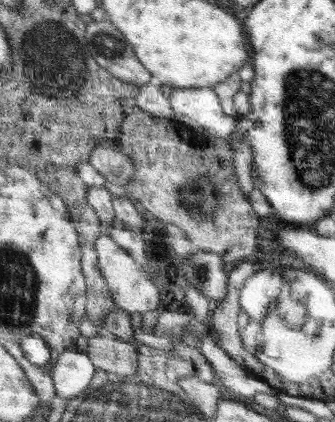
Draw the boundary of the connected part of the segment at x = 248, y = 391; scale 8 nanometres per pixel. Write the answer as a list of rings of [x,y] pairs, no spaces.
[[[214,334],[199,342],[200,348],[206,354],[206,358],[213,365],[217,377],[217,384],[228,394],[239,393],[243,397],[253,397],[255,393],[263,392],[275,395],[275,389],[267,383],[251,377],[251,373],[245,371],[228,353],[225,353],[217,344]]]

